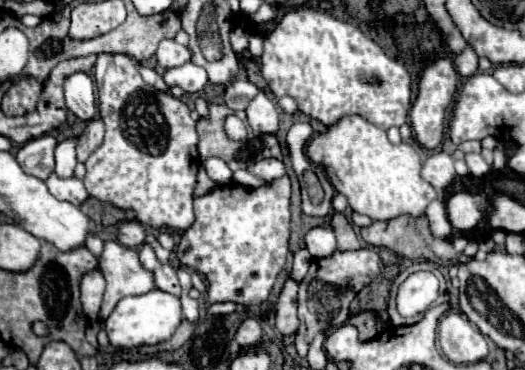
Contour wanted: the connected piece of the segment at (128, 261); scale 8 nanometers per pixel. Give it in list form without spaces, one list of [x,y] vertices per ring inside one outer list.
[[[106,241],[100,255],[100,271],[106,279],[106,291],[98,319],[104,321],[116,303],[126,295],[144,295],[156,289],[154,273],[144,269],[138,251],[120,245],[118,241]]]

